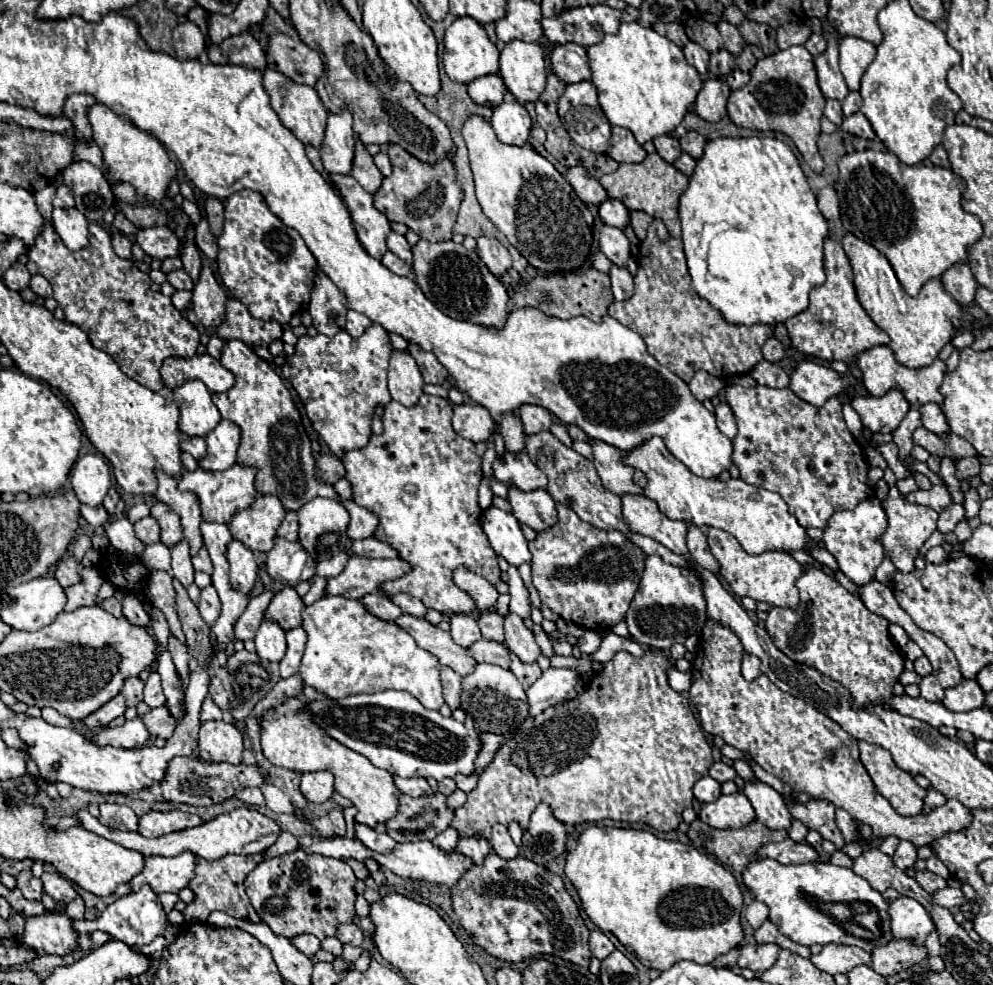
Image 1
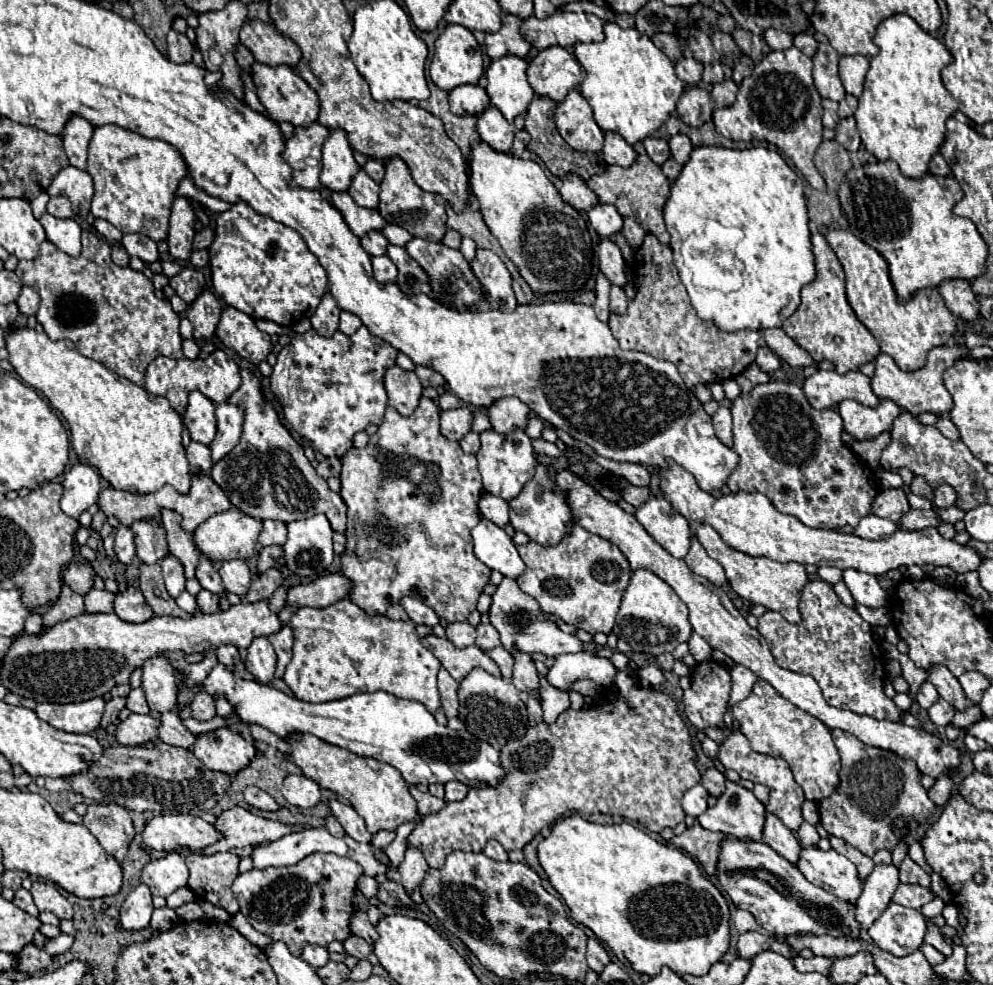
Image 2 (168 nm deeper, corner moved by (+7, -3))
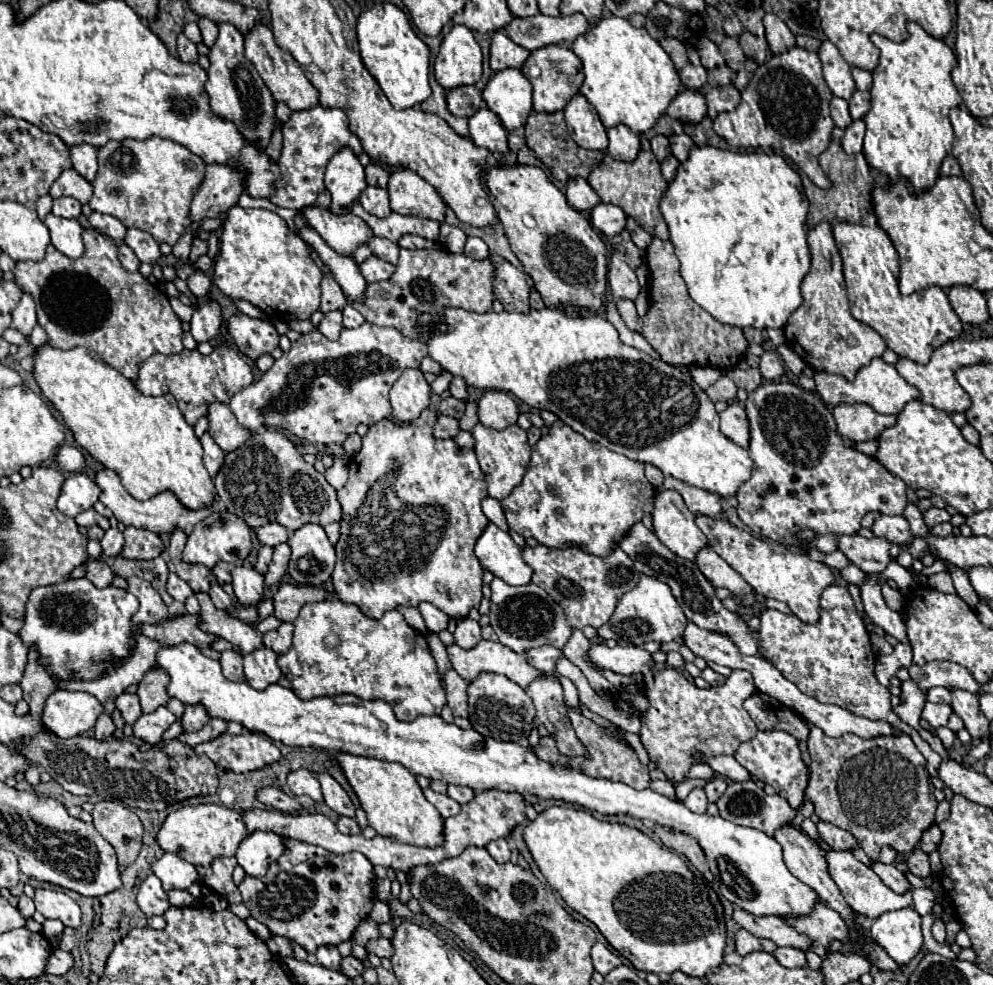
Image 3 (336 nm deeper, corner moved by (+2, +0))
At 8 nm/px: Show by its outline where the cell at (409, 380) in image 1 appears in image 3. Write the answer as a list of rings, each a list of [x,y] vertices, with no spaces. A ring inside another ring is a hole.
[[[406,369],[390,389],[392,419],[408,423],[430,405],[430,385],[420,369]]]

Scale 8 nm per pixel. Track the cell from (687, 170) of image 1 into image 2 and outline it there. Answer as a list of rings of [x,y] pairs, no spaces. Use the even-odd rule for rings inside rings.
[[[669,158],[661,168],[663,168],[663,174],[665,174],[671,182],[675,182],[675,180],[677,180],[677,176],[681,174],[681,170],[683,170],[683,166],[681,166],[679,162],[675,162],[673,158]]]

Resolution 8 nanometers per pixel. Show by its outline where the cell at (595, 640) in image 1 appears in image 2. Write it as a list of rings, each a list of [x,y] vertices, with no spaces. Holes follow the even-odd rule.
[[[503,578],[503,582],[497,586],[497,592],[493,594],[493,602],[491,602],[491,624],[499,630],[501,634],[501,644],[503,648],[511,650],[513,642],[517,644],[519,650],[523,652],[543,652],[545,656],[559,656],[559,654],[573,654],[573,652],[581,652],[583,650],[583,642],[573,636],[573,634],[565,634],[565,632],[553,632],[551,634],[551,622],[545,620],[547,614],[541,612],[537,600],[529,594],[525,594],[515,580]]]

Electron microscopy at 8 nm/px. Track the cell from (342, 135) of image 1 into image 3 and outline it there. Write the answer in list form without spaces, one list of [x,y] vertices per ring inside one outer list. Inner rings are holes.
[[[340,149],[328,163],[326,189],[330,191],[332,213],[348,213],[354,201],[358,201],[362,189],[366,189],[364,167],[358,157],[348,149]]]

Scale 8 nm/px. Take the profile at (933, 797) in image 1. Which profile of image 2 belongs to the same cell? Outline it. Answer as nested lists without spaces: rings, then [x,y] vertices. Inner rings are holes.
[[[941,776],[929,790],[929,798],[935,802],[935,806],[943,806],[949,800],[951,788],[953,788],[953,780],[949,776]]]

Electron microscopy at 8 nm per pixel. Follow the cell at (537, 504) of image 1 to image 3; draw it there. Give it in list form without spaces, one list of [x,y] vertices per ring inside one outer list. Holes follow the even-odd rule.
[[[558,419],[550,425],[550,431],[542,435],[540,441],[532,447],[530,467],[524,473],[522,485],[514,487],[510,497],[504,497],[500,505],[510,531],[516,531],[524,539],[534,537],[540,545],[546,547],[578,547],[584,553],[606,557],[618,547],[622,537],[626,537],[626,533],[630,533],[630,529],[642,521],[644,515],[652,513],[654,497],[656,491],[644,477],[644,463],[632,461],[598,445],[596,441],[584,439],[580,433]]]

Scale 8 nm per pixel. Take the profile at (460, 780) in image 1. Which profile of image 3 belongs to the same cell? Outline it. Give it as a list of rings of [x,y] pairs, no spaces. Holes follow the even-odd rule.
[[[448,785],[448,795],[458,801],[460,805],[468,803],[474,799],[474,791],[470,787],[462,787],[462,785]]]

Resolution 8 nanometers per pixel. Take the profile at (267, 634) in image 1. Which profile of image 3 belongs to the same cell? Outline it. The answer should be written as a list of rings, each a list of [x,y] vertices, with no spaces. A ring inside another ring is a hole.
[[[256,649],[254,653],[244,657],[244,675],[246,675],[246,683],[254,689],[266,689],[268,685],[276,683],[282,677],[282,671],[276,663],[278,655],[268,649]]]

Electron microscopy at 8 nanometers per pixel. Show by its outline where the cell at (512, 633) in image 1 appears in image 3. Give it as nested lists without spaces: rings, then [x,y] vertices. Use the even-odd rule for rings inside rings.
[[[556,677],[536,679],[530,683],[526,693],[534,701],[538,721],[554,737],[558,751],[564,757],[586,757],[586,747],[578,741],[570,725],[568,707],[564,703],[560,681]]]

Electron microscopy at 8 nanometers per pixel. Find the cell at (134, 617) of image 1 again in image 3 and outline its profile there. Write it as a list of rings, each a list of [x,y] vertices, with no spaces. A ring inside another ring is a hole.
[[[130,577],[128,591],[132,595],[136,595],[140,601],[140,609],[132,617],[134,625],[146,625],[146,623],[154,625],[154,623],[160,623],[160,621],[166,621],[172,617],[168,607],[164,605],[160,595],[154,591],[154,587],[148,581],[138,579],[138,577]]]

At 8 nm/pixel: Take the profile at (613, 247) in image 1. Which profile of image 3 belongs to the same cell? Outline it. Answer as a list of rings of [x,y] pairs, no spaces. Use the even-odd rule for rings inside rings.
[[[614,253],[610,259],[608,283],[610,283],[610,291],[616,299],[634,301],[640,293],[640,283],[636,279],[636,273],[626,265],[626,261],[620,253]]]

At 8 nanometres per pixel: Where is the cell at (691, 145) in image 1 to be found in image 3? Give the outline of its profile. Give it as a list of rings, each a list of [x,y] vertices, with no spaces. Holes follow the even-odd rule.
[[[670,135],[670,147],[672,147],[672,155],[682,163],[688,159],[688,153],[690,149],[694,147],[694,141],[688,137],[688,135]]]

